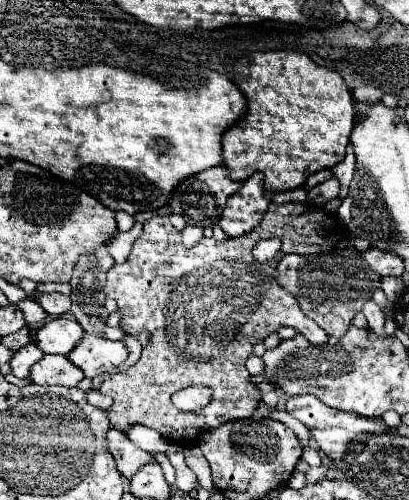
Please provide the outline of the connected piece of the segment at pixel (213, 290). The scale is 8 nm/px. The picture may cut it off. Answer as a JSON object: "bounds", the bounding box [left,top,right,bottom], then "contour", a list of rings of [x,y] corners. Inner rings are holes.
{"bounds":[100,203,344,443],"contour":[[[270,203],[268,211],[264,213],[264,219],[248,235],[226,239],[224,243],[214,241],[212,237],[202,237],[190,249],[182,245],[182,235],[172,227],[168,217],[148,219],[144,223],[142,235],[134,241],[130,257],[120,265],[112,265],[106,273],[104,293],[112,297],[118,303],[118,309],[122,311],[122,329],[132,335],[136,335],[142,329],[152,333],[152,341],[142,351],[140,361],[124,373],[112,375],[108,381],[100,385],[100,393],[110,395],[114,399],[112,407],[108,409],[112,429],[124,431],[130,423],[142,423],[146,427],[156,429],[166,439],[182,443],[186,441],[186,433],[212,429],[230,419],[252,417],[260,403],[260,391],[248,381],[250,373],[244,365],[248,355],[252,355],[252,347],[260,343],[266,335],[276,333],[282,325],[298,329],[314,345],[322,345],[328,341],[328,335],[300,311],[298,301],[276,283],[276,265],[286,253],[308,255],[330,251],[342,237],[344,229],[332,215],[326,215],[322,209],[316,207],[302,209],[302,203]],[[270,237],[280,239],[282,249],[264,269],[254,269],[252,247],[256,241]],[[192,385],[208,387],[212,391],[210,403],[200,411],[178,411],[170,401],[172,393]]]}

